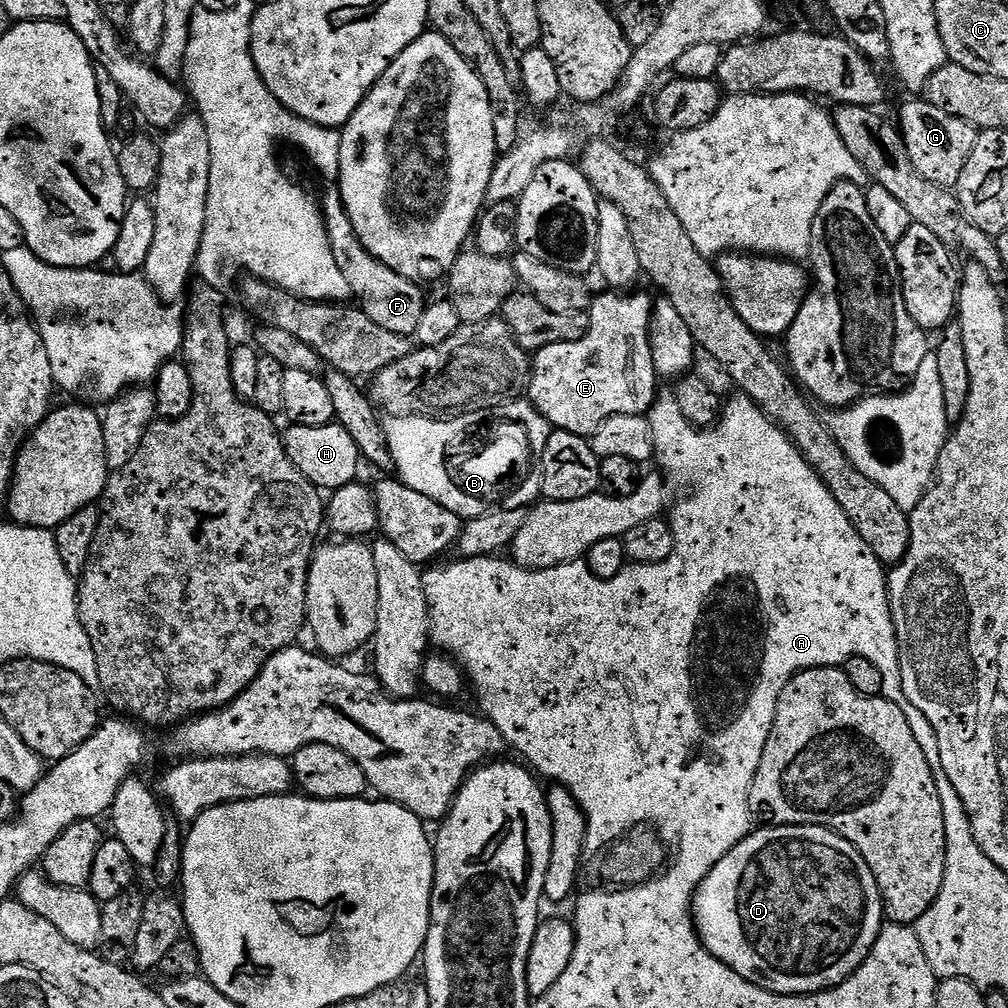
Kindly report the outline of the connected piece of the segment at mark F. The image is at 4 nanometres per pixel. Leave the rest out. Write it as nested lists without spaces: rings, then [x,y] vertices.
[[[332,186],[324,200],[322,196],[319,206],[330,238],[330,248],[334,250],[334,260],[338,262],[338,270],[342,270],[342,274],[346,274],[346,280],[350,282],[355,303],[377,326],[394,334],[415,337],[426,307],[425,289],[410,278],[402,278],[402,274],[390,270],[390,266],[378,262],[366,251],[358,234],[354,232],[350,214],[346,212],[346,206],[340,197],[339,187]]]

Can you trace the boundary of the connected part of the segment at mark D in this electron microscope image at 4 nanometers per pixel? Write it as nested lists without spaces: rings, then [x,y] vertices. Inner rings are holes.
[[[813,824],[757,827],[745,840],[738,842],[738,846],[734,846],[734,850],[730,850],[730,854],[726,854],[722,862],[718,862],[714,870],[710,870],[710,874],[706,874],[706,878],[698,886],[696,896],[692,899],[692,918],[696,921],[696,932],[700,936],[700,941],[709,954],[730,966],[730,970],[742,974],[746,982],[754,982],[754,986],[762,990],[770,990],[783,996],[809,996],[815,992],[826,992],[848,980],[850,974],[854,974],[854,970],[858,970],[858,966],[866,962],[881,928],[886,923],[884,899],[880,896],[878,882],[870,866],[866,866],[862,854],[858,854],[854,845],[846,842],[837,832]]]

